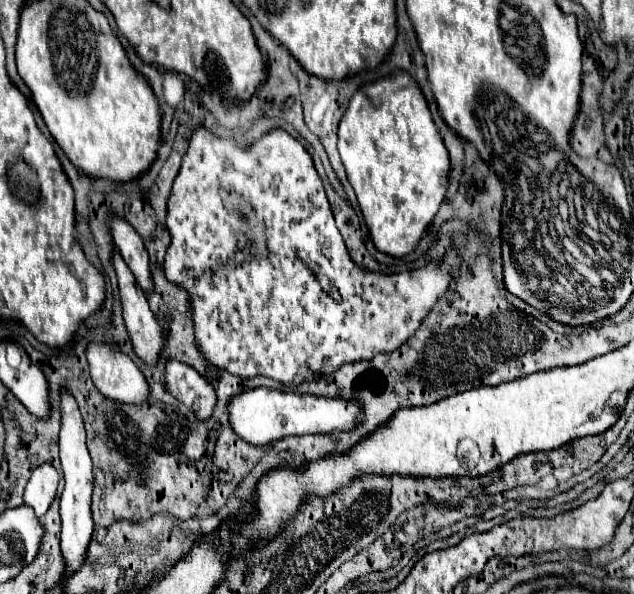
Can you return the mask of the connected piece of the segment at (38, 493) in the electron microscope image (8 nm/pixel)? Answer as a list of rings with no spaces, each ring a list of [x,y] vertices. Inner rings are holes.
[[[41,464],[25,488],[25,504],[35,510],[35,516],[41,518],[49,510],[55,494],[57,494],[59,474],[51,464]]]

